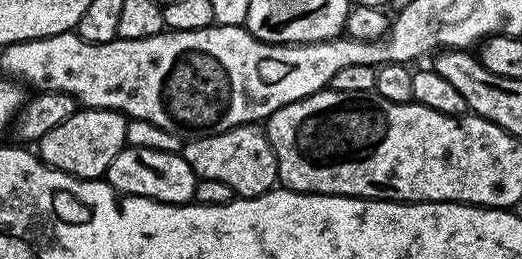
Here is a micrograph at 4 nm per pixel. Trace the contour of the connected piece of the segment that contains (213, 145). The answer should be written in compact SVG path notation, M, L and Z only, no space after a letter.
M258 122L241 124L220 134L187 139L180 154L188 166L192 166L199 180L212 178L216 182L224 182L242 198L263 196L279 183L276 154L268 142L265 127Z

